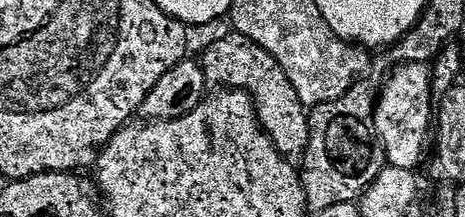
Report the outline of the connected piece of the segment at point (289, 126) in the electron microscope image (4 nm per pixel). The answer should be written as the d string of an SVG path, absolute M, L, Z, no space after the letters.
M234 31L228 37L215 41L201 56L203 76L215 87L242 89L250 93L255 101L255 110L259 113L259 125L268 139L275 144L280 155L292 162L302 162L309 143L308 110L301 103L297 91L293 91L293 83L285 75L283 68L257 43Z

